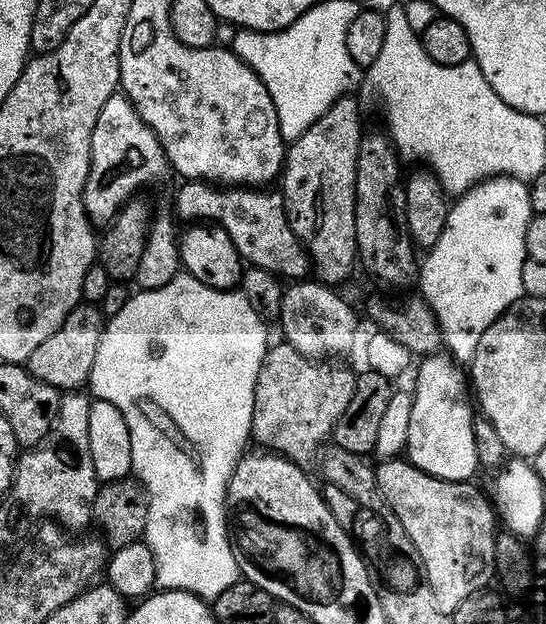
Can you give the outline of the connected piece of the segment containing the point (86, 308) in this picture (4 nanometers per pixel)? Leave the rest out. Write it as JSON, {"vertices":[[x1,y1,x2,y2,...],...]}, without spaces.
{"vertices":[[81,303,66,315,60,329,54,331,52,340,42,343,31,355,30,365,47,385,55,385,61,391,80,391,88,384,88,376,94,367,94,355,104,334,106,317,95,304]]}

